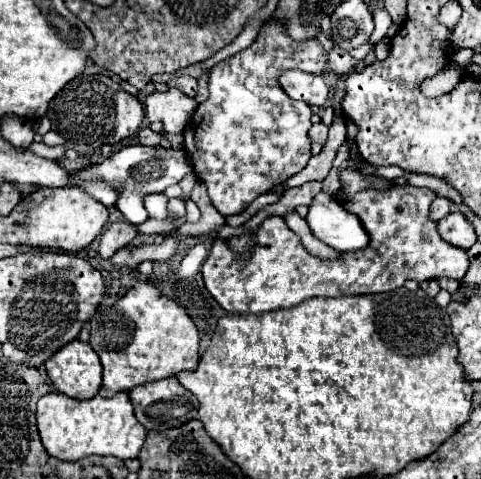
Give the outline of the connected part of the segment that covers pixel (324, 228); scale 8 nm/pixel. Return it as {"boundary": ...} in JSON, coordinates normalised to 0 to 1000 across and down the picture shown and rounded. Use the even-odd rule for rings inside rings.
{"boundary":[[[674,399],[653,411],[636,461],[649,486],[699,524],[723,528],[769,511],[769,491],[753,461],[736,445],[723,445],[699,411]]]}

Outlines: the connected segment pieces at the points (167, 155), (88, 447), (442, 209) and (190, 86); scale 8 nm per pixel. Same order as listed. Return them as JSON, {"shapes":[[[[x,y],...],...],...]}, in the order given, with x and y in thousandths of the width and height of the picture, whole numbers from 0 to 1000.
{"shapes":[[[[262,303],[208,340],[191,340],[175,353],[146,361],[146,378],[212,378],[245,395],[241,436],[274,470],[291,470],[308,457],[297,415],[304,403],[328,403],[345,390],[370,382],[387,361],[399,361],[399,344],[378,311],[341,311],[341,307],[304,307],[304,303]]],[[[108,816],[79,833],[75,854],[79,904],[100,950],[129,962],[162,962],[183,950],[233,950],[254,962],[287,954],[304,925],[304,891],[283,875],[266,816],[249,816],[229,833],[200,825],[179,837],[137,829]]],[[[906,411],[898,424],[898,453],[902,457],[919,457],[923,449],[931,449],[940,441],[940,420],[931,411]]],[[[395,157],[366,161],[366,165],[358,165],[349,177],[353,177],[353,182],[366,182],[366,186],[374,186],[374,190],[383,190],[387,198],[399,198],[399,203],[407,198],[407,165],[395,161]]]]}

